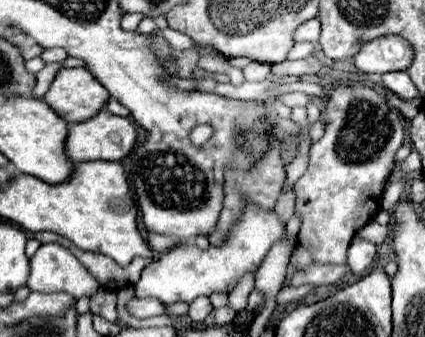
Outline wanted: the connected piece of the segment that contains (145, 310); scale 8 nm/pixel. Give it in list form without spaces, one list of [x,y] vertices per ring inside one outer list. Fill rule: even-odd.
[[[130,299],[126,303],[126,311],[138,319],[148,319],[148,317],[154,317],[154,315],[162,315],[164,313],[164,305],[160,305],[160,301],[156,299]]]

